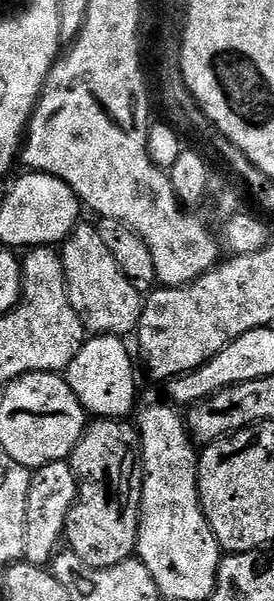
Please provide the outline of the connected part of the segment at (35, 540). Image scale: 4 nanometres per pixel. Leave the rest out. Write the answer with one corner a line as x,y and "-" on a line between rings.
68,461
43,465
32,473
29,494
26,495
26,539
23,560
29,565
47,566
62,545
66,519
76,502
78,482

